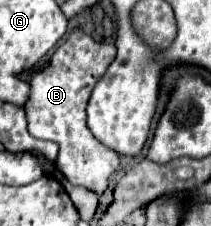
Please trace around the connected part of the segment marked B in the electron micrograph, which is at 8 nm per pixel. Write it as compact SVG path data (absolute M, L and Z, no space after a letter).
M76 27L68 39L56 49L50 59L50 65L32 77L30 95L22 105L28 121L30 135L38 139L48 139L60 145L56 159L56 169L72 183L90 189L96 195L102 195L108 187L110 175L120 167L120 155L106 149L106 145L94 139L92 131L86 125L86 107L92 95L92 89L106 73L110 63L116 57L116 47L106 42L96 42Z

